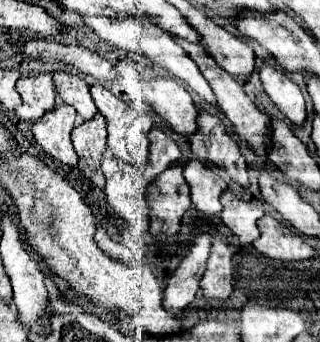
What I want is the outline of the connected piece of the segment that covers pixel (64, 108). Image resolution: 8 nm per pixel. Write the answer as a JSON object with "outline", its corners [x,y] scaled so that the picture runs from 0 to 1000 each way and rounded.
{"outline":[[[178,301],[166,325],[147,325],[103,360],[103,401],[128,436],[216,488],[241,482],[241,453],[216,406],[228,365],[234,319],[203,301]]]}

